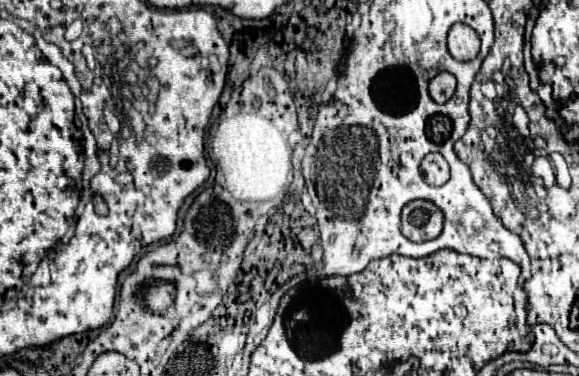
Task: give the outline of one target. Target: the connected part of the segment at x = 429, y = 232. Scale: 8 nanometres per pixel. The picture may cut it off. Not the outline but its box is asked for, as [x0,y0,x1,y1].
[401,201,443,241]

